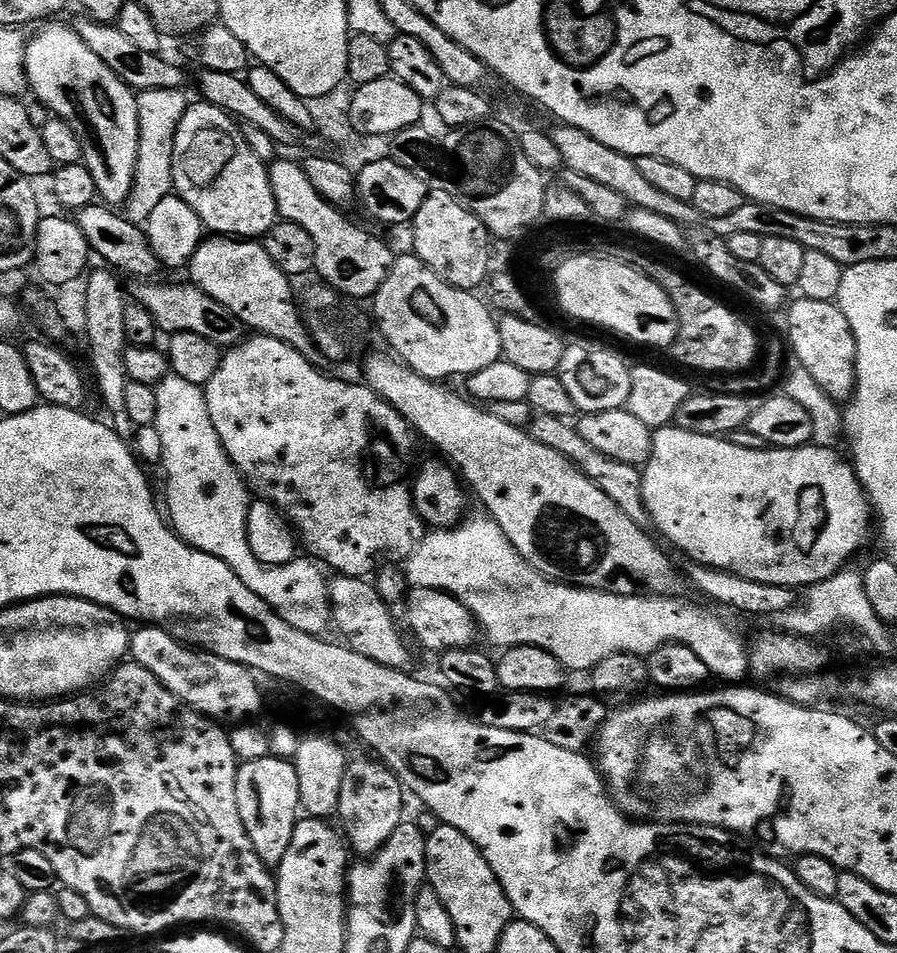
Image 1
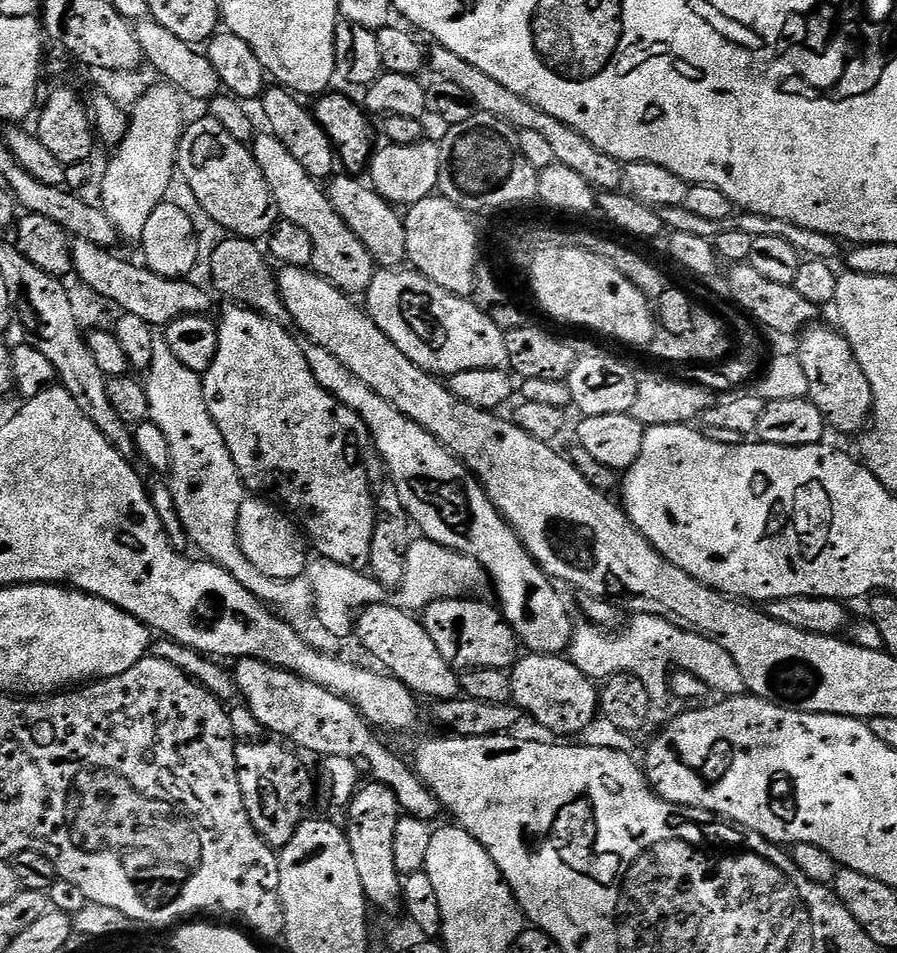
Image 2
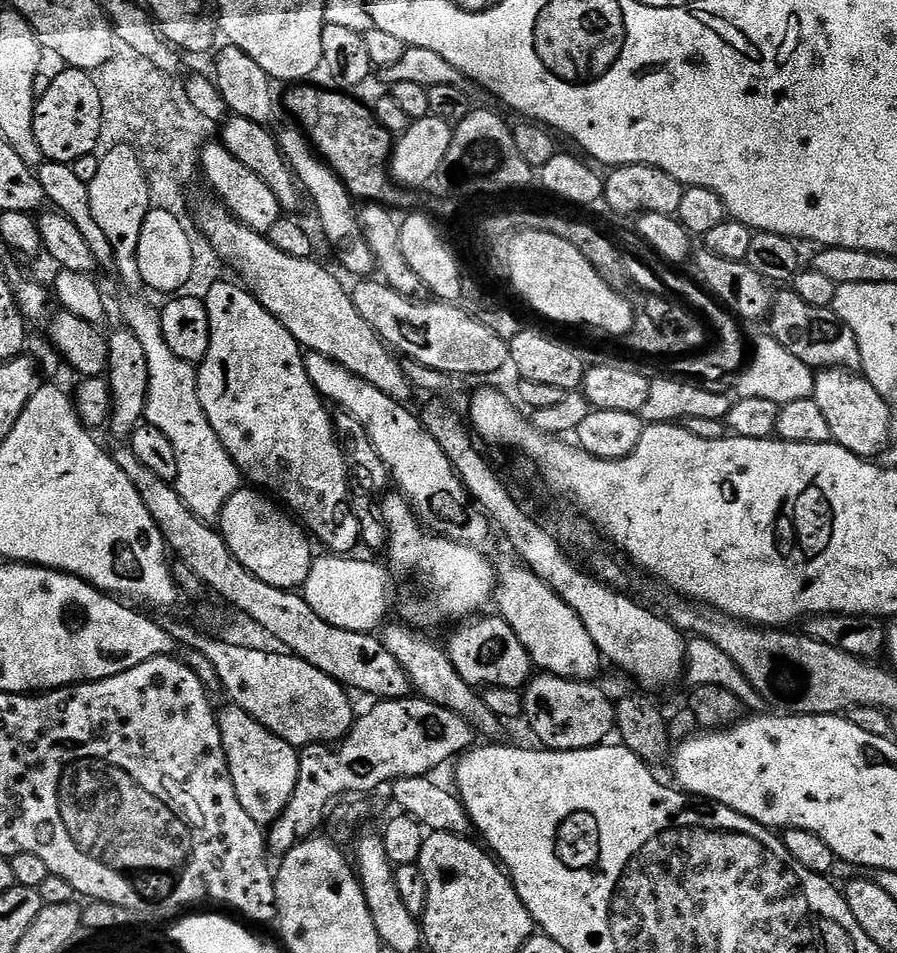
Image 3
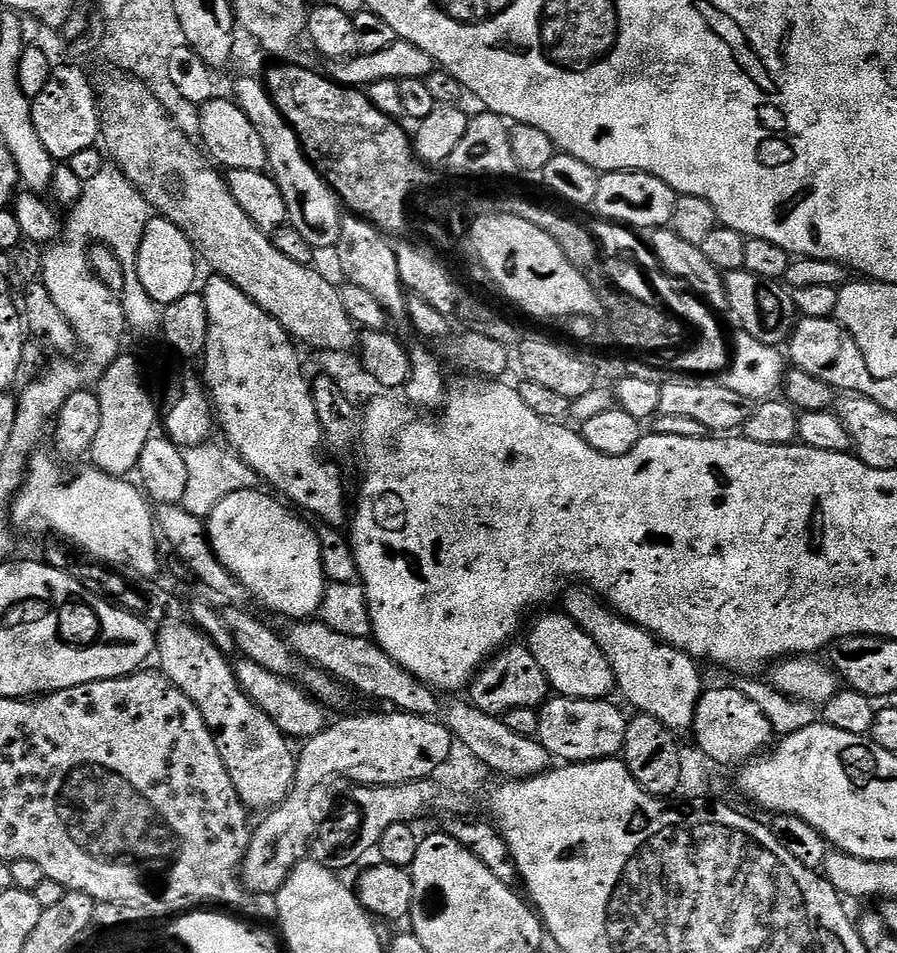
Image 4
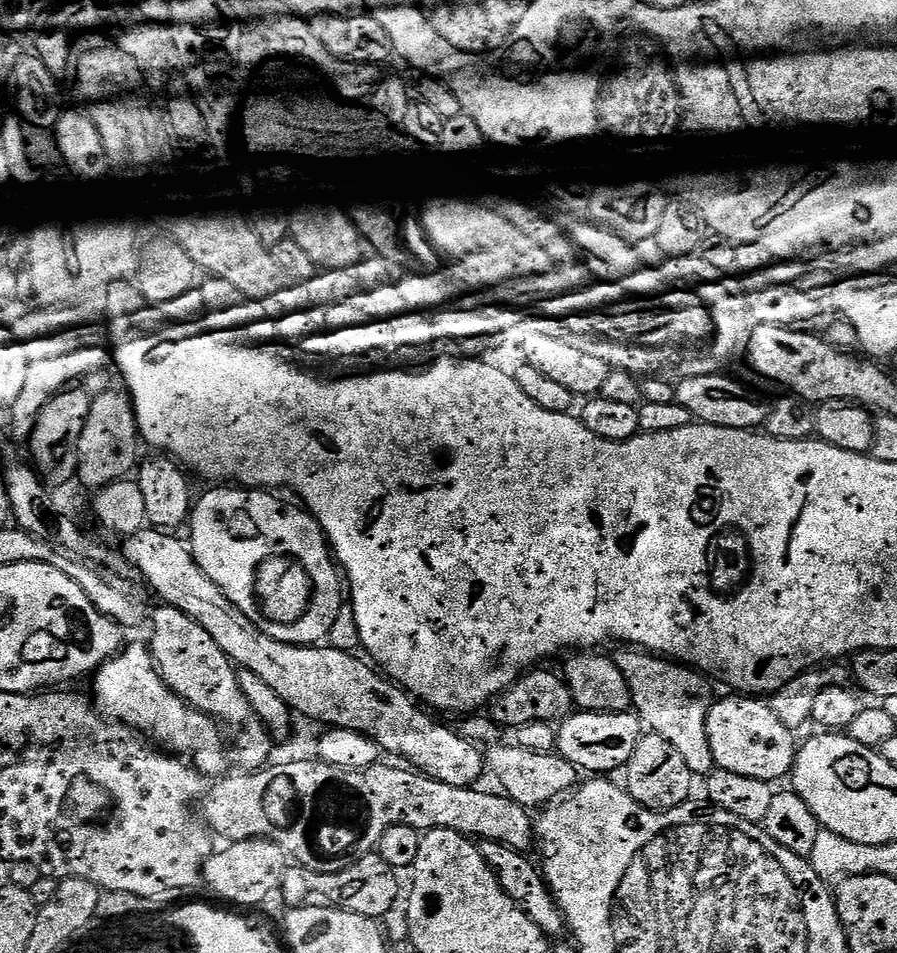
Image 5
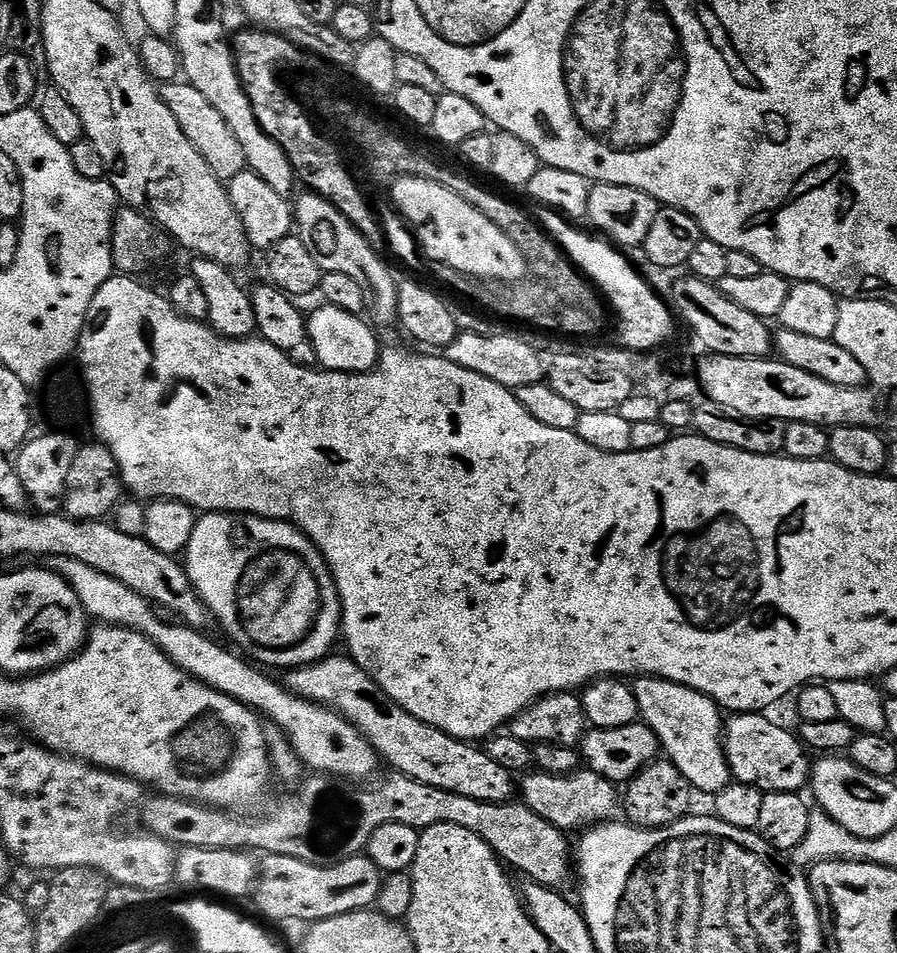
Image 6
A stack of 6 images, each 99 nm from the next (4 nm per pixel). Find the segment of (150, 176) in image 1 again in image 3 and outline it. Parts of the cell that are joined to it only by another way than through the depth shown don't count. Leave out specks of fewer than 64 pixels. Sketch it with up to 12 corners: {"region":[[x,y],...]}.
{"region":[[134,148],[100,160],[91,213],[115,248],[127,288],[145,287],[137,262],[152,209]]}

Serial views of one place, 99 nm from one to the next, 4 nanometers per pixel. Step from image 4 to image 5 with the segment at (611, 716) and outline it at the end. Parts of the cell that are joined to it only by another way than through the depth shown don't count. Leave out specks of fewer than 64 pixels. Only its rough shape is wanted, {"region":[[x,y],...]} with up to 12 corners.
{"region":[[573,711],[555,751],[577,770],[623,769],[642,735],[635,711]]}

